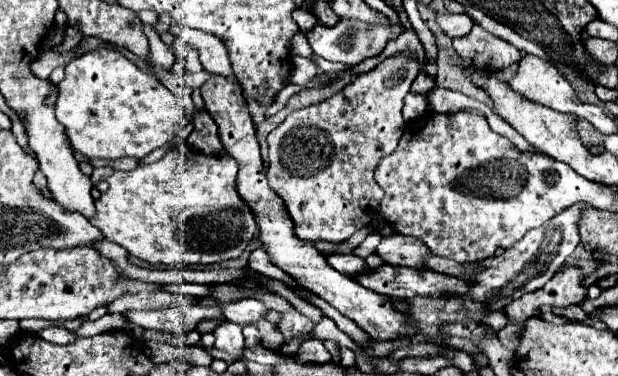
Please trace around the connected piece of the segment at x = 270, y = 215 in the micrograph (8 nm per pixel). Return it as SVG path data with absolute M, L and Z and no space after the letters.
M211 75L201 85L201 97L205 101L207 111L211 113L213 121L219 127L219 137L221 137L225 151L229 151L229 155L239 163L237 187L239 187L241 197L253 209L253 213L257 217L257 223L261 229L259 239L267 247L271 261L277 267L281 267L283 271L287 271L301 287L319 295L329 305L333 305L341 315L355 321L373 341L393 341L393 339L413 337L415 329L405 321L405 315L395 309L395 305L389 297L373 293L369 289L361 289L361 285L357 285L351 277L329 267L325 261L325 255L321 255L313 243L303 243L295 237L295 233L293 233L295 225L291 223L289 215L285 215L285 207L281 207L281 199L277 199L277 193L273 193L273 189L269 189L267 177L263 175L263 161L261 161L259 143L255 137L255 125L249 117L247 103L241 97L241 87L233 81L229 81L227 77Z

